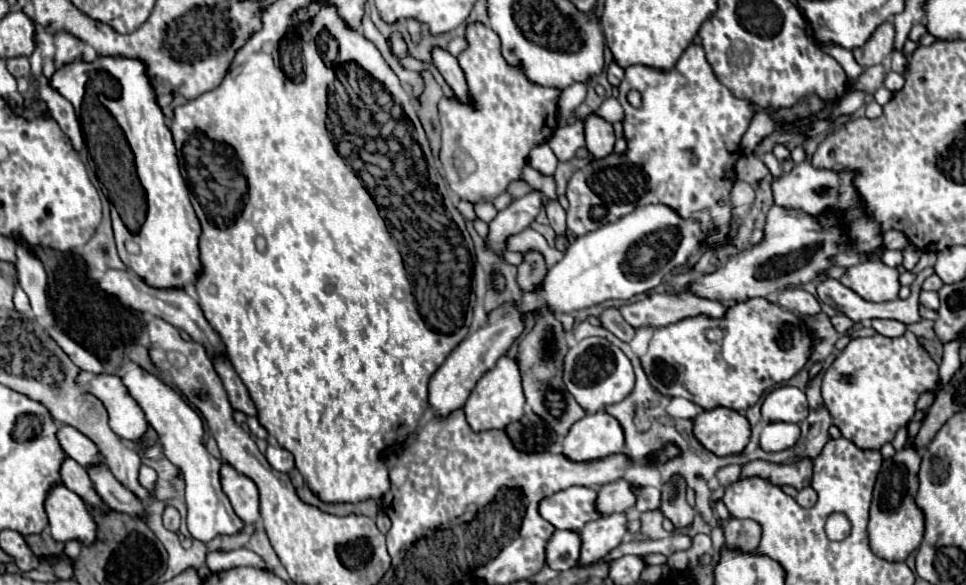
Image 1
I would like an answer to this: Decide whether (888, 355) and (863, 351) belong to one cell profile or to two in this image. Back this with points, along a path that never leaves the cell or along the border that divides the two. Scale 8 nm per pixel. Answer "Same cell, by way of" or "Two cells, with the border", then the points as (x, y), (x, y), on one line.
Same cell, by way of (875, 351)

